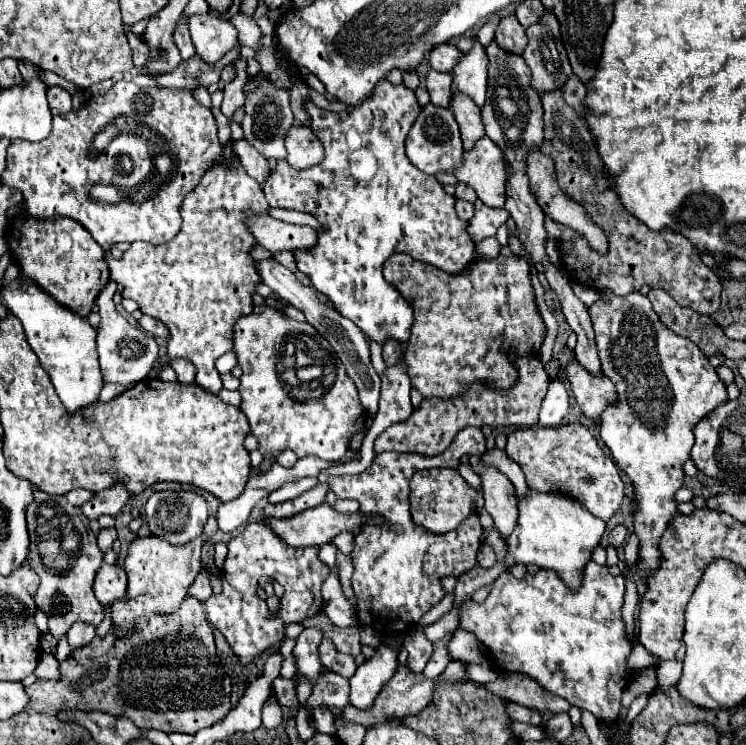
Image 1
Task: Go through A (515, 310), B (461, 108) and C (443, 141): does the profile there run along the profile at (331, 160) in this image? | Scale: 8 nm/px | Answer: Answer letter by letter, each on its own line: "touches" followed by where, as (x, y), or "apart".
A: touches (402, 294)
B: apart
C: touches (405, 148)

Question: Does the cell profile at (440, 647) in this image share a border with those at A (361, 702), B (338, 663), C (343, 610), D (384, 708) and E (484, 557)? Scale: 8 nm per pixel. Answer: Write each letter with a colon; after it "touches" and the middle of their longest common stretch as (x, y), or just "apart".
A: apart
B: apart
C: apart
D: touches (427, 677)
E: apart

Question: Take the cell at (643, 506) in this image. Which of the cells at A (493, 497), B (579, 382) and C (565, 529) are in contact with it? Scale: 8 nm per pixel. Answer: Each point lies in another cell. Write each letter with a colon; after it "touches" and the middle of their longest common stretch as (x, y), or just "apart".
A: apart
B: touches (615, 392)
C: apart

